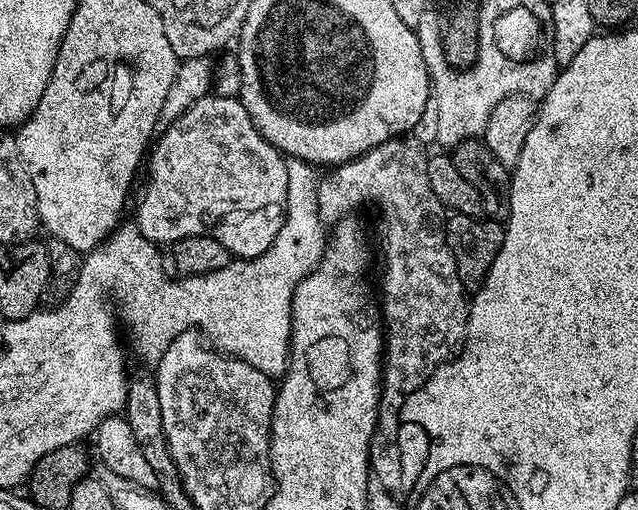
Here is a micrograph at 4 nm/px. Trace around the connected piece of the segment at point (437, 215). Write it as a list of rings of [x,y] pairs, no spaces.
[[[402,136],[400,138],[392,138],[383,144],[379,144],[375,148],[371,148],[363,156],[359,156],[350,162],[344,162],[341,166],[334,166],[328,171],[329,174],[322,177],[319,181],[319,212],[321,213],[321,221],[326,224],[337,224],[342,221],[360,202],[377,202],[377,210],[381,213],[381,223],[377,226],[377,234],[381,237],[381,258],[385,261],[385,267],[381,270],[381,290],[385,295],[380,295],[379,309],[383,319],[385,334],[385,353],[383,355],[383,397],[381,399],[381,408],[377,411],[377,427],[371,436],[371,448],[369,449],[369,469],[372,477],[376,480],[384,490],[397,492],[401,486],[401,450],[397,447],[397,426],[399,427],[399,411],[401,405],[405,403],[405,395],[410,390],[426,382],[433,371],[443,363],[450,361],[454,357],[455,351],[464,343],[465,326],[469,322],[469,303],[465,285],[459,280],[457,269],[455,268],[455,256],[451,256],[451,248],[445,239],[445,224],[447,221],[447,211],[441,205],[439,196],[435,196],[435,192],[431,192],[431,180],[427,180],[427,164],[430,155],[425,154],[425,150],[419,143],[413,139],[413,136]]]

